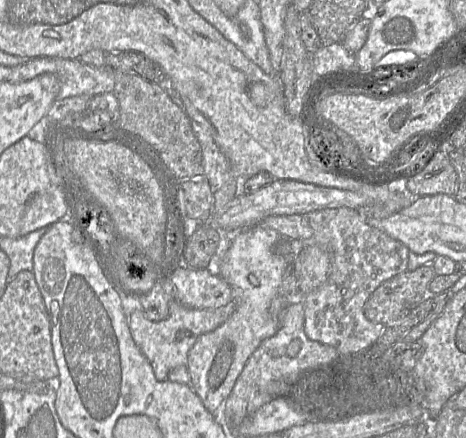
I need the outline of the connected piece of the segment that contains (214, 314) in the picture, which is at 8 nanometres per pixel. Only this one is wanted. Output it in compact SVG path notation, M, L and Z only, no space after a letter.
M175 300L169 302L169 316L165 320L152 321L145 317L142 309L136 309L129 317L128 326L133 341L148 359L152 366L154 375L158 381L168 380L168 373L177 366L187 365L188 352L197 339L208 332L211 332L226 322L235 311L235 303L228 303L225 306L211 309L188 309Z

